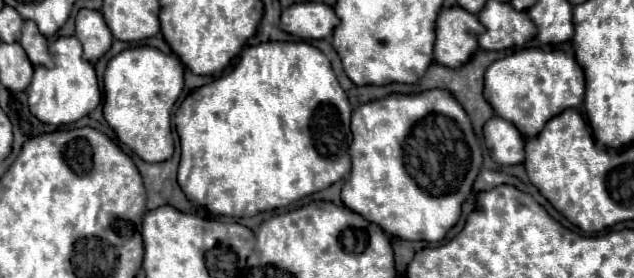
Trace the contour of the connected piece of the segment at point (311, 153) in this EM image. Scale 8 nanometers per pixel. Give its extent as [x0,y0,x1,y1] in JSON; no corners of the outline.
[175,41,351,217]

